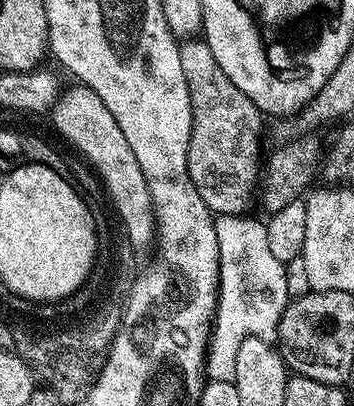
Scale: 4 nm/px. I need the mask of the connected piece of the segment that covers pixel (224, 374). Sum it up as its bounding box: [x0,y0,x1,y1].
[203,215,291,383]

